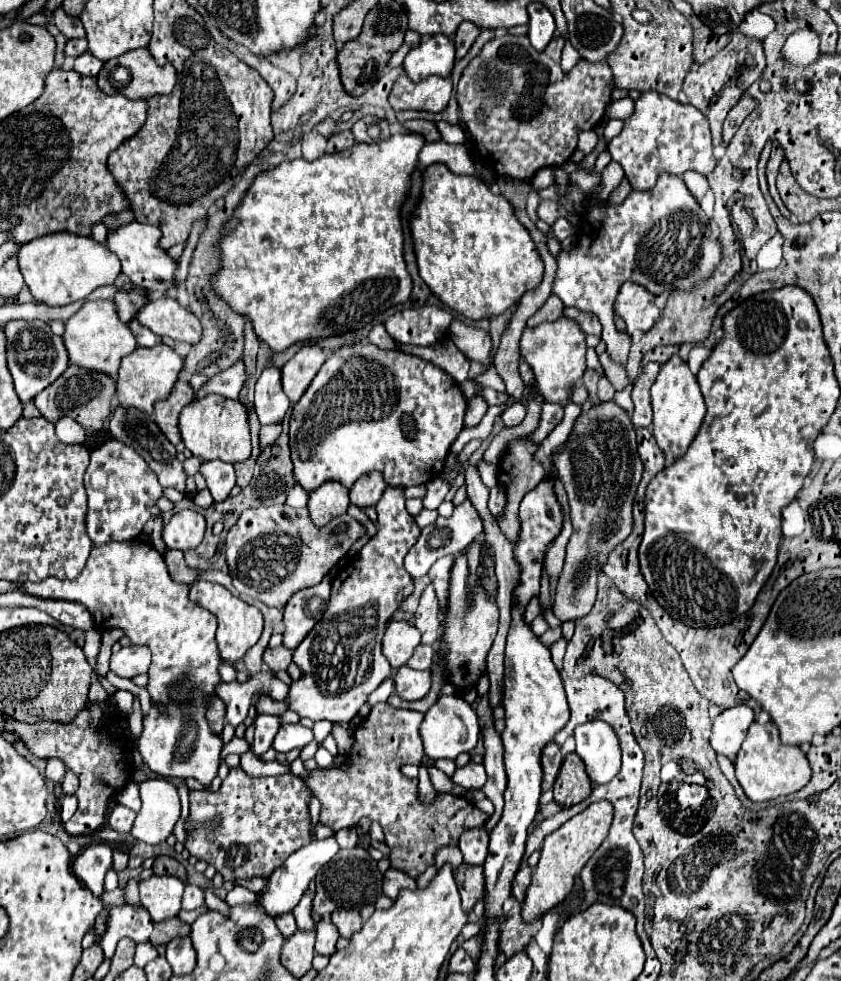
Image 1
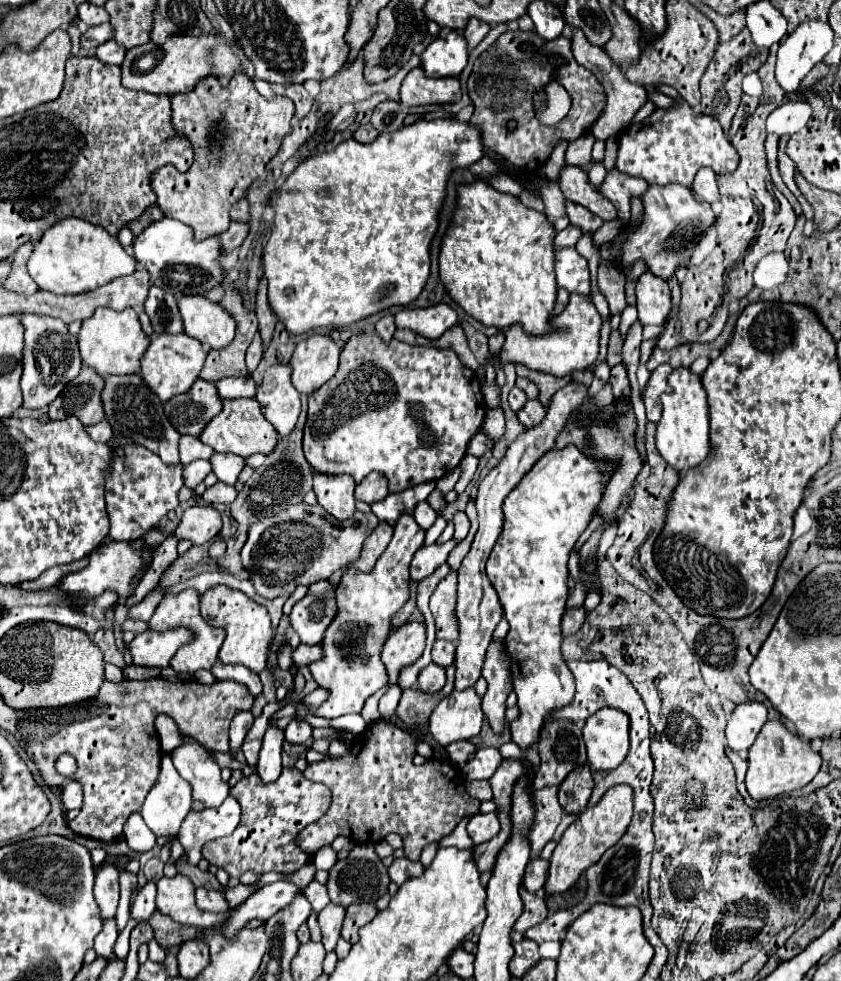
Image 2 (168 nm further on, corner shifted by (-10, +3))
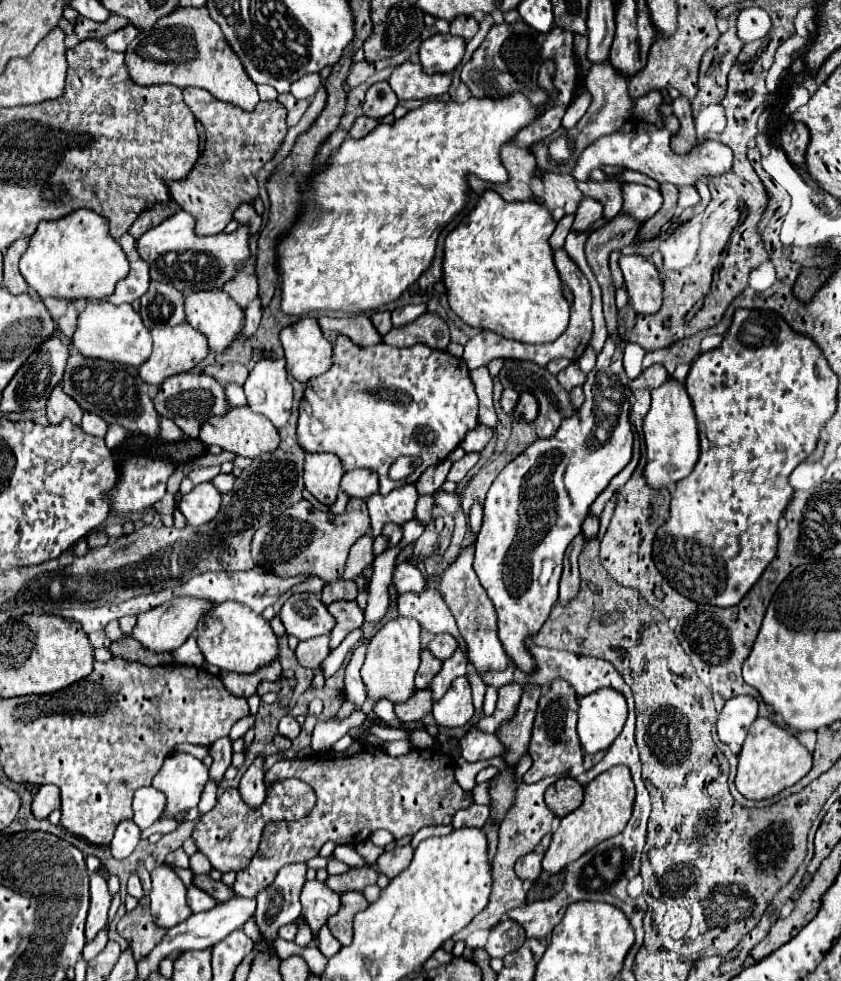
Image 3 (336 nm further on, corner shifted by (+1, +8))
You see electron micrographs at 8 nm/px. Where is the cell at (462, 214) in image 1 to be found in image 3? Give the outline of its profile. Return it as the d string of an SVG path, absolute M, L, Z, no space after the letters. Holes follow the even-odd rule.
M486 190L478 200L476 208L470 212L470 222L458 224L444 244L444 276L448 304L454 314L468 326L492 330L504 338L544 344L554 342L568 326L570 306L562 294L562 280L554 266L552 248L548 238L556 228L556 220L550 210L540 202L506 202L494 190Z

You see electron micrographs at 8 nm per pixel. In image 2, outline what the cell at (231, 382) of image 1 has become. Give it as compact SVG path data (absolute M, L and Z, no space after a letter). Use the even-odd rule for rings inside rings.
M255 335L255 339L253 339L253 343L249 345L249 349L247 349L247 357L245 357L245 361L247 361L247 371L249 373L253 373L255 369L257 369L257 365L259 365L259 361L261 361L261 337L259 335Z

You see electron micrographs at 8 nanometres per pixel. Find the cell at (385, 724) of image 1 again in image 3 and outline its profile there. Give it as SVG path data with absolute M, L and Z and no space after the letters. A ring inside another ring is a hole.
M358 740L346 752L278 760L264 774L264 784L270 788L276 780L286 778L298 778L310 784L316 794L316 806L302 820L282 820L262 830L258 852L250 866L238 872L232 886L238 896L254 898L274 880L282 866L318 856L322 844L328 840L336 844L358 844L380 828L400 840L406 834L416 834L424 826L450 824L456 810L474 802L472 792L462 790L456 782L454 760L450 756L434 750L412 750L406 756L392 758L382 748Z

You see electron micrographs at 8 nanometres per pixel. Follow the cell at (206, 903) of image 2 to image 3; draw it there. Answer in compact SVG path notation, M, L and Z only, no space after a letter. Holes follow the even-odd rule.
M190 886L188 888L188 906L192 908L192 912L206 912L216 906L216 900L212 896L208 896L204 890Z

